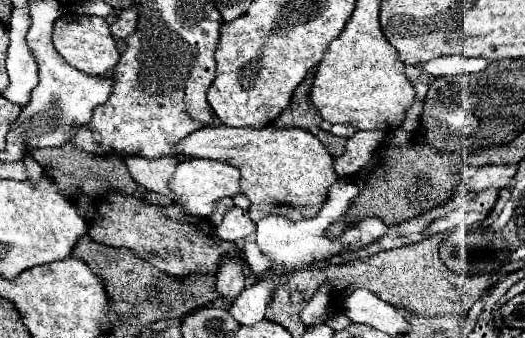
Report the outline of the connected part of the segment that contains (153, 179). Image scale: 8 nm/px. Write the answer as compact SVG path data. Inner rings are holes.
M125 157L127 169L135 183L153 191L157 195L177 199L177 195L169 189L169 181L179 165L177 157L159 157L159 159L143 159L143 157Z

